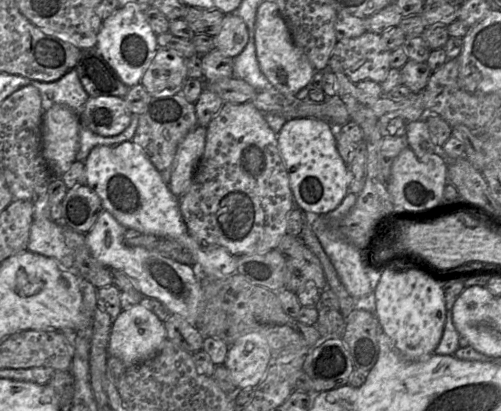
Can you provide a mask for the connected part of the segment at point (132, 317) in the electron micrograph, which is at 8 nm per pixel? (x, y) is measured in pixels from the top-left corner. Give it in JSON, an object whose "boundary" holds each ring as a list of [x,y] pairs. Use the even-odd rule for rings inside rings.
{"boundary":[[[140,303],[113,320],[108,354],[126,364],[140,363],[153,356],[166,339],[164,323],[146,303]]]}

